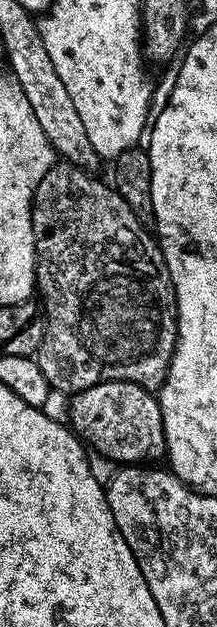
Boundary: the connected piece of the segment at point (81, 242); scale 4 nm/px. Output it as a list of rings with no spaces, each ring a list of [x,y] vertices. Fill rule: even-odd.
[[[66,160],[56,161],[41,176],[31,201],[35,284],[44,317],[37,361],[52,391],[64,390],[67,396],[102,382],[132,382],[157,392],[163,386],[179,335],[175,285],[152,231],[133,216],[114,185],[106,186],[87,174],[90,173],[84,167]]]

